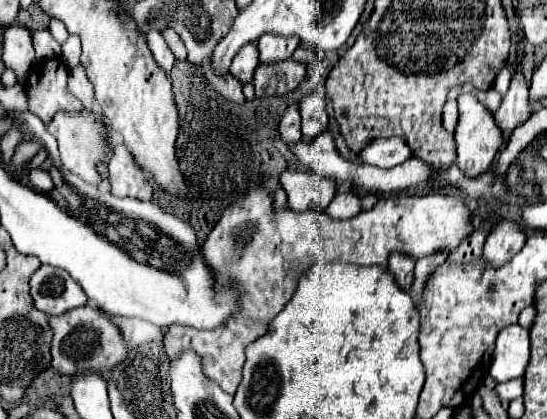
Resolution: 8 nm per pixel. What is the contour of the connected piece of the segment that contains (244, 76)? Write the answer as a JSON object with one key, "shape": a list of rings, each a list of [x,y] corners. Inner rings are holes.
{"shape":[[[251,42],[251,44],[245,44],[237,56],[233,58],[233,64],[231,64],[231,74],[235,78],[239,78],[241,84],[247,84],[253,80],[253,72],[255,68],[259,66],[259,60],[257,60],[257,46]]]}

